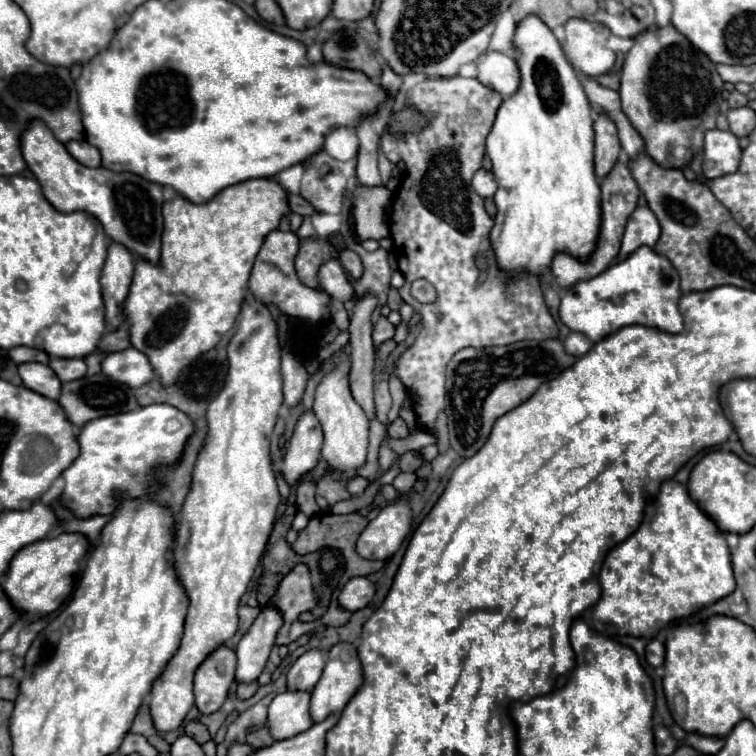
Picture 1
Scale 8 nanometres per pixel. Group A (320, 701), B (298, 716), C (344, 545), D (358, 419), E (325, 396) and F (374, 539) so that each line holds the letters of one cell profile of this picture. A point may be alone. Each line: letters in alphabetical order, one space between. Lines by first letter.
A
B
C
D E
F

